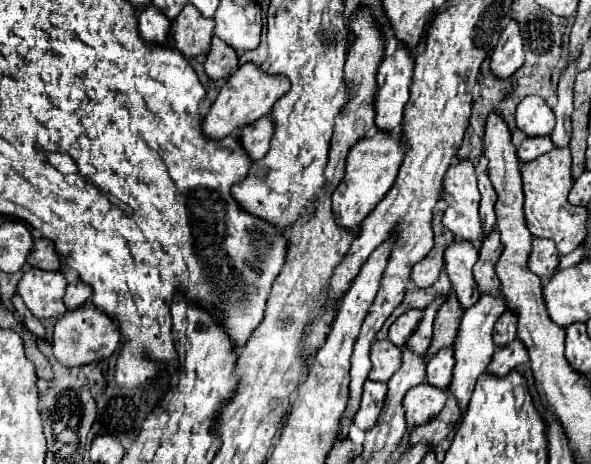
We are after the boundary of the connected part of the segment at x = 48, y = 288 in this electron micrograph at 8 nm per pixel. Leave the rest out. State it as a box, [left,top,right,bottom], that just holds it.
[17,267,67,319]

